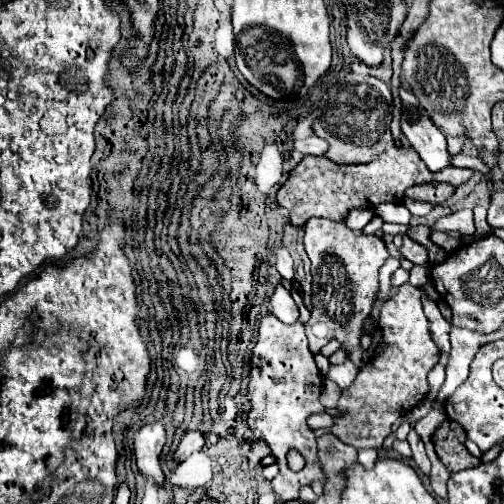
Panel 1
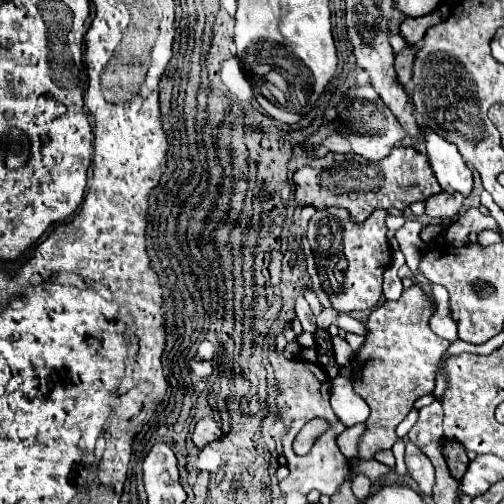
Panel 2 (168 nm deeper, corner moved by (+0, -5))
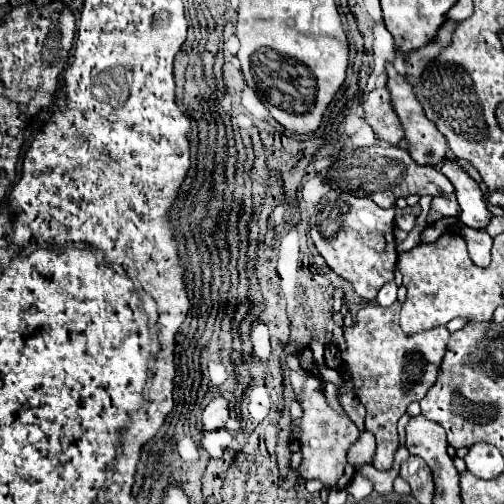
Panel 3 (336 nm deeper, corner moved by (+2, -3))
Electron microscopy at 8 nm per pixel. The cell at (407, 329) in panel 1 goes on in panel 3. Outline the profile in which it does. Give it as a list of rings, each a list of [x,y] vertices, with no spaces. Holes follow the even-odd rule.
[[[397,301],[391,307],[367,305],[359,309],[355,325],[343,329],[345,351],[343,367],[353,377],[355,395],[367,409],[365,427],[377,439],[377,453],[373,467],[389,471],[395,451],[399,449],[397,421],[413,401],[421,401],[425,393],[435,385],[441,359],[449,341],[447,327],[435,327],[425,333],[405,335],[399,327],[402,304]]]

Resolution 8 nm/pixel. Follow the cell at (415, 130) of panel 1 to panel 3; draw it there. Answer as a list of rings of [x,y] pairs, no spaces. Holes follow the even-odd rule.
[[[445,159],[441,173],[449,177],[455,185],[455,195],[461,205],[461,215],[459,219],[473,229],[485,229],[491,221],[491,211],[487,207],[487,199],[481,191],[481,187],[463,171],[453,159]]]

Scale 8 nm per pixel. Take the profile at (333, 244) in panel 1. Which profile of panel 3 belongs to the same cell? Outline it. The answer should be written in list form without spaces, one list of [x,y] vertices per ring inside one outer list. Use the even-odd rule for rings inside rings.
[[[331,189],[317,205],[311,217],[311,239],[327,265],[343,279],[351,281],[357,295],[375,299],[381,285],[395,279],[397,249],[393,237],[395,209],[383,209],[369,197],[357,197],[349,191]]]

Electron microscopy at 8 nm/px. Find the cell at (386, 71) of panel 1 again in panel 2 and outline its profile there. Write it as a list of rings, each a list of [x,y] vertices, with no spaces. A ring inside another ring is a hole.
[[[415,45],[413,49],[403,49],[395,54],[394,68],[401,85],[407,85],[411,81],[411,63],[413,63],[417,49],[419,49],[419,45]]]

